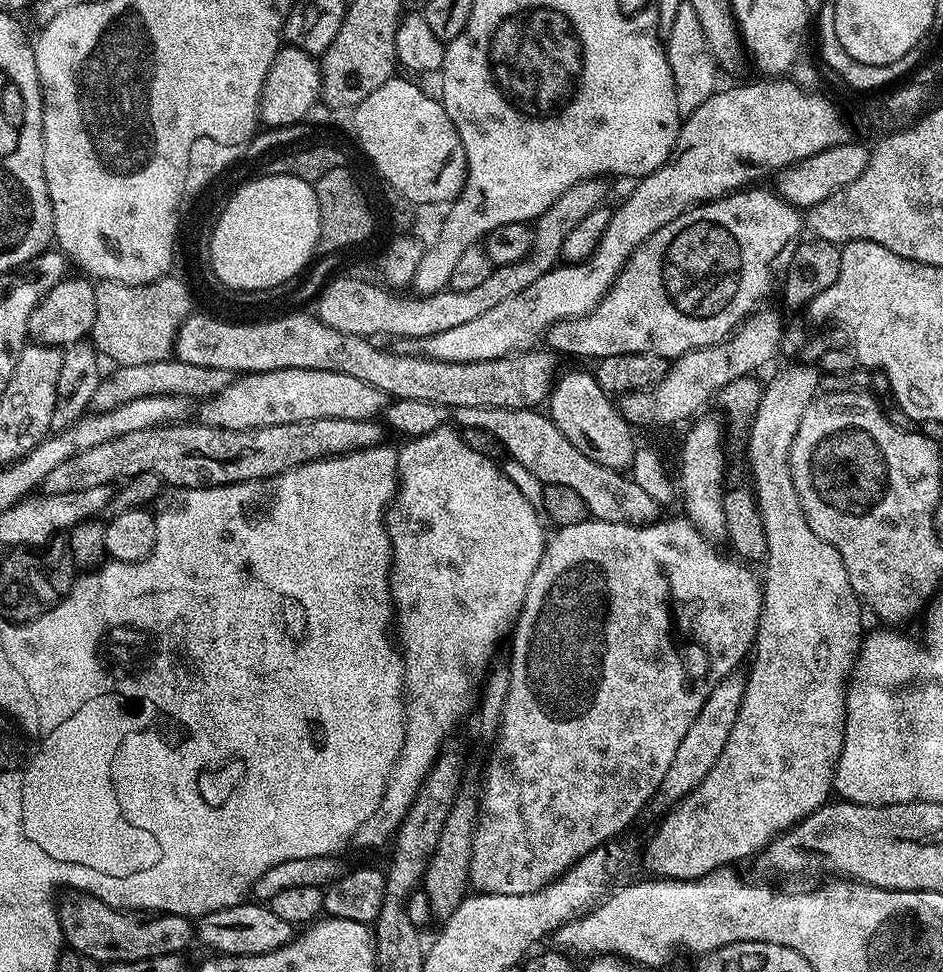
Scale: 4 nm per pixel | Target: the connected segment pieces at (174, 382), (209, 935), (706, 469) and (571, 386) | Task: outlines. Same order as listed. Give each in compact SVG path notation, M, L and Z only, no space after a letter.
M169 358L162 362L146 362L142 366L120 366L116 372L107 373L106 378L101 379L98 390L94 390L91 407L97 413L114 411L118 407L138 399L152 396L175 396L177 398L189 398L188 396L200 396L207 398L216 395L229 383L229 373L222 370L214 370L210 366L193 366L191 362L182 362L178 358Z
M241 902L231 904L228 908L219 908L210 914L199 917L194 924L194 940L204 948L209 948L209 953L221 956L257 956L266 954L282 944L287 944L294 934L293 925L282 922L278 914L272 912L271 907L265 906L260 902Z
M701 415L691 425L692 429L684 436L684 445L680 448L680 480L678 476L678 496L684 499L684 512L689 524L699 532L705 541L723 541L727 537L726 513L723 509L726 483L724 484L724 432L712 416Z
M584 372L561 375L546 401L546 408L549 408L550 419L556 423L558 430L570 438L570 446L578 446L590 462L598 462L604 468L615 470L631 469L638 447L638 441L632 437L633 425L621 415L609 393L600 389L595 375Z

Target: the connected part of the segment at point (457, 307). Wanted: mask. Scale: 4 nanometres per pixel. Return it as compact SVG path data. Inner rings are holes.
M597 178L570 186L570 190L566 190L566 194L562 194L562 198L558 198L558 202L550 206L550 210L543 212L534 221L528 252L513 264L495 265L491 274L486 278L486 282L482 282L482 286L477 286L474 290L466 292L445 290L435 292L432 296L420 296L415 298L416 300L399 300L396 297L398 295L391 291L380 286L375 288L367 279L357 280L352 274L347 274L347 276L340 276L337 280L330 281L325 286L324 293L320 296L319 318L328 326L342 330L344 334L369 338L376 338L379 332L385 332L388 336L427 338L442 334L442 330L450 330L454 326L474 322L478 314L486 314L486 310L498 306L498 302L503 302L505 298L518 294L518 290L526 290L526 286L538 282L542 274L557 267L566 242L566 234L570 234L570 230L574 230L589 213L598 208L601 203L599 200L603 198L608 184L607 179Z

